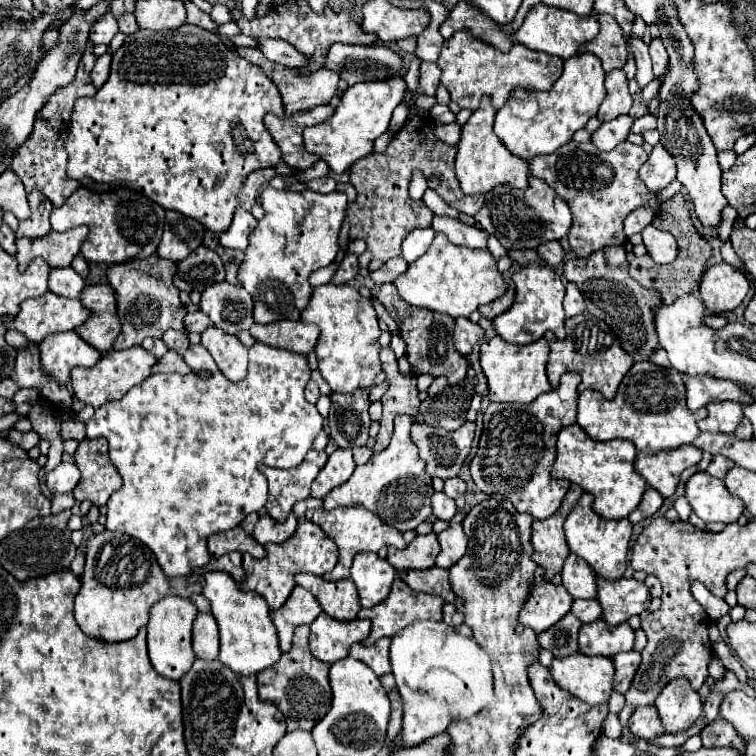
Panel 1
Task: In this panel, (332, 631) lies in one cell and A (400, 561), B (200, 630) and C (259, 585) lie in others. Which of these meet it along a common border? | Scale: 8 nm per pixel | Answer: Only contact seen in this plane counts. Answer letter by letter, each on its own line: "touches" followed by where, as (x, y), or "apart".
A: apart
B: apart
C: apart

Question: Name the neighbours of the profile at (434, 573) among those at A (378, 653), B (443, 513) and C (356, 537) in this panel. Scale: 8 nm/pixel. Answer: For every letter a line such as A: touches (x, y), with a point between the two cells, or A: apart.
A: apart
B: apart
C: apart

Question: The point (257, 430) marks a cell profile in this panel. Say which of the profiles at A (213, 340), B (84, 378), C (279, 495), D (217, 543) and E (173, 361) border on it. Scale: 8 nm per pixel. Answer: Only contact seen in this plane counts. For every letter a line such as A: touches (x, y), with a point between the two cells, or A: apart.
A: touches (220, 368)
B: touches (124, 394)
C: touches (277, 468)
D: touches (215, 533)
E: touches (176, 372)

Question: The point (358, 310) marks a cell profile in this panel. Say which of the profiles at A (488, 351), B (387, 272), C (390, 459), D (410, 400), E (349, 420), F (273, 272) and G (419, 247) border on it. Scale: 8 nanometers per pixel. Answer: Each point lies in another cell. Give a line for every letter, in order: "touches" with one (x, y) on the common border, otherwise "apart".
A: apart
B: apart
C: apart
D: touches (381, 361)
E: touches (350, 392)
F: touches (306, 305)
G: apart

